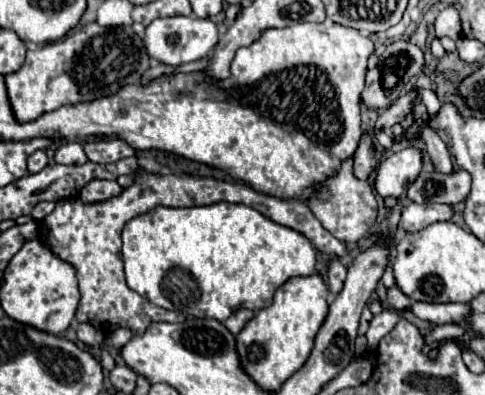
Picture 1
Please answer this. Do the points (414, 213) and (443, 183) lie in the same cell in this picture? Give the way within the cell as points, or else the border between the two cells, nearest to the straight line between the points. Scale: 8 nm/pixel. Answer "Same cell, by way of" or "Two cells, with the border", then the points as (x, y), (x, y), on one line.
Two cells, with the border (408, 201), (420, 204), (442, 203), (453, 205)

